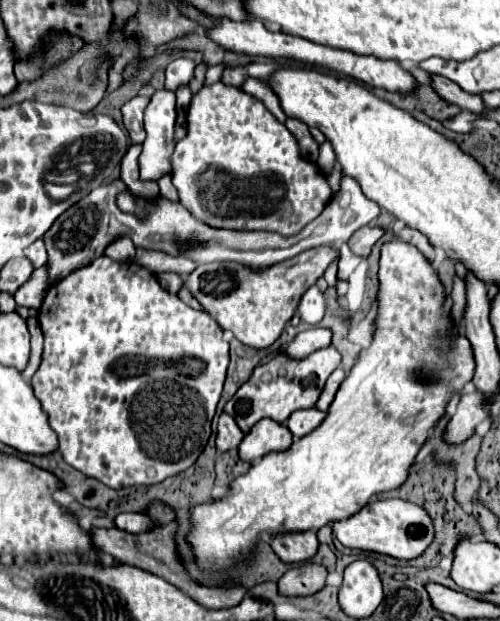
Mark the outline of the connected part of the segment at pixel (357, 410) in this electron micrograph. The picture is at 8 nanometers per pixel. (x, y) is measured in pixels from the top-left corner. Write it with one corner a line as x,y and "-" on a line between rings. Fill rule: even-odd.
396,238
384,242
380,252
378,318
370,348
360,352
358,362
336,392
326,420
314,432
294,440
286,452
272,452
252,462
250,470
230,484
228,496
190,508
192,528
186,540
192,546
198,566
210,572
226,572
248,560
262,536
272,538
306,530
318,532
336,520
354,516
358,508
368,504
370,496
398,488
408,478
408,470
426,442
428,430
444,416
452,394
460,394
472,376
474,358
470,342
464,336
454,338
452,320
444,316
444,288
436,270
416,246
-
416,370
432,372
436,382
420,384
414,376

